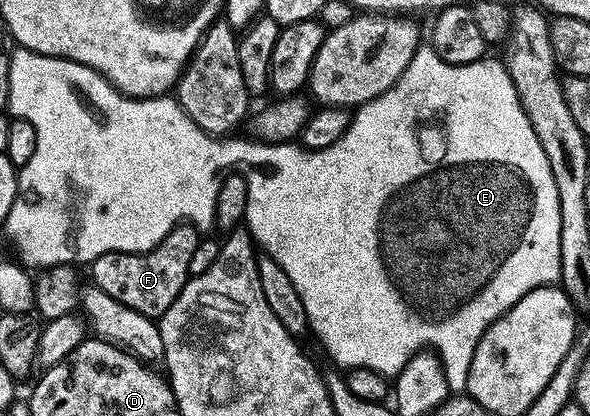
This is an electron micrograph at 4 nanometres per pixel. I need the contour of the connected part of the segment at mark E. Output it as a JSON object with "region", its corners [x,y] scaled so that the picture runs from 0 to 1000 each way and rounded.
{"region":[[[715,113],[708,120],[708,130],[703,132],[688,178],[671,197],[664,214],[658,216],[647,233],[641,233],[612,257],[614,300],[600,296],[590,305],[590,315],[583,329],[566,351],[556,353],[554,361],[524,365],[498,344],[449,346],[432,334],[410,334],[407,346],[403,346],[403,368],[397,368],[397,387],[390,387],[390,399],[397,411],[408,409],[412,401],[417,404],[419,543],[415,541],[415,548],[420,553],[424,567],[431,572],[436,596],[446,611],[451,606],[485,654],[485,666],[492,673],[493,690],[505,702],[505,714],[512,721],[507,724],[508,738],[519,752],[524,788],[529,793],[529,800],[532,791],[534,805],[546,817],[547,834],[559,846],[561,863],[568,868],[564,875],[578,882],[581,889],[629,887],[631,894],[642,897],[647,906],[663,906],[663,911],[668,911],[692,882],[693,868],[708,849],[734,844],[741,849],[744,863],[749,868],[751,887],[758,901],[756,925],[759,935],[764,935],[764,947],[788,947],[797,894],[803,880],[807,834],[814,825],[814,815],[820,815],[820,805],[832,798],[842,784],[844,769],[868,738],[875,738],[875,728],[881,728],[881,719],[888,719],[888,709],[895,709],[910,695],[931,695],[944,688],[953,673],[953,510],[949,507],[949,459],[942,459],[942,428],[936,416],[936,397],[931,392],[929,373],[924,370],[922,353],[917,351],[915,334],[910,332],[908,315],[903,313],[897,276],[883,248],[883,233],[871,207],[869,190],[864,185],[863,163],[853,149],[849,156],[844,147],[831,144],[819,142],[798,156],[763,156],[736,115]]]}

